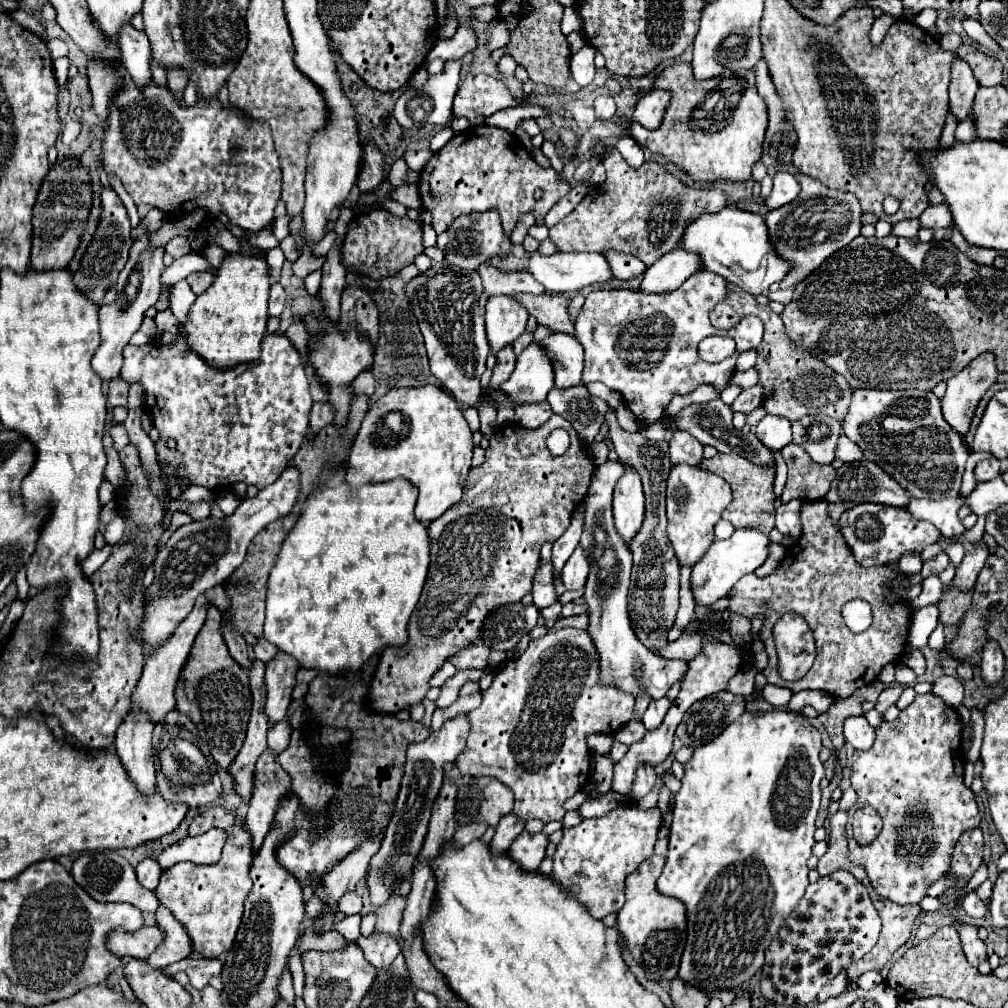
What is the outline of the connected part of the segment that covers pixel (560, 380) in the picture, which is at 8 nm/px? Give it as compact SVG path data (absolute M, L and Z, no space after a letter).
M554 332L550 338L542 340L540 344L546 346L550 360L558 362L558 366L554 366L556 388L570 388L582 384L584 354L578 340L574 340L570 334Z

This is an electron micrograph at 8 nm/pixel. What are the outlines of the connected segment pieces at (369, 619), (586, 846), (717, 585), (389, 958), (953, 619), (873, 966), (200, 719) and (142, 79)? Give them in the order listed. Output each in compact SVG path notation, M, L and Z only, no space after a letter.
M340 466L336 474L330 474L330 478L322 478L320 488L308 498L298 524L292 528L292 532L284 540L282 550L278 554L278 562L274 564L274 568L270 572L268 598L266 598L264 640L278 646L278 650L290 654L292 658L296 658L300 668L324 672L324 674L336 676L336 678L344 676L348 672L358 672L376 652L382 652L390 646L398 648L398 646L406 644L406 640L408 640L408 632L406 632L408 620L410 620L410 614L414 612L416 602L420 598L420 592L422 592L422 586L424 586L424 580L426 580L426 572L428 572L428 564L430 564L428 532L426 532L426 526L420 524L414 516L416 496L418 496L416 488L410 486L410 482L402 480L402 478L382 482L382 484L368 484L368 486L362 486L360 490L356 490L356 492L350 492L346 488L346 482L344 482L344 466Z
M624 804L622 808L616 808L614 812L610 812L604 818L582 820L582 824L564 832L564 838L558 844L556 854L554 854L552 876L562 888L568 890L568 894L572 894L576 900L580 900L596 920L602 920L608 914L616 914L624 904L626 876L632 874L642 864L642 860L648 860L654 856L654 842L656 842L656 834L661 825L662 815L658 808L642 812L642 810L634 808L634 804Z
M736 530L730 538L726 540L714 540L714 544L710 546L710 550L704 554L704 558L698 562L698 566L692 568L690 574L690 590L694 596L694 602L700 606L710 606L716 600L724 598L730 594L730 590L734 588L734 584L754 572L758 566L762 566L762 562L766 560L766 546L768 546L770 538L766 538L762 532L758 530Z
M372 932L368 938L360 938L358 946L364 950L366 960L376 968L376 972L386 970L386 966L390 966L400 952L396 938L378 932Z
M952 586L950 592L944 594L942 600L940 600L940 604L938 604L942 622L944 622L944 624L950 624L950 626L958 624L958 622L962 620L964 612L966 612L966 606L970 606L970 602L972 602L972 592L962 594L962 592L958 592L958 590Z
M870 888L870 896L872 896L872 902L874 902L880 918L882 918L882 932L880 932L880 938L878 938L876 946L858 964L854 962L850 966L850 970L848 970L850 988L848 990L858 988L856 982L864 972L868 972L868 970L882 972L886 962L890 962L892 954L908 940L912 924L920 914L920 906L894 904L894 902L874 894L872 888Z
M210 606L206 624L198 634L190 658L178 680L176 708L196 724L198 736L208 744L216 764L220 768L228 768L234 762L246 738L246 728L252 708L252 692L248 684L248 672L242 670L228 654L220 622L222 622L220 610L216 606Z
M132 26L122 28L120 32L120 50L122 50L122 62L132 76L134 84L142 90L148 84L152 84L152 70L150 70L150 60L152 60L152 50L150 42L144 32L138 32Z

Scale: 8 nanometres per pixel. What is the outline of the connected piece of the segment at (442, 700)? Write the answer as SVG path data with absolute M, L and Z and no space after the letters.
M474 670L456 672L456 674L442 686L442 694L440 694L440 698L436 700L436 706L440 706L440 708L452 706L452 704L458 700L460 688L462 688L468 680L478 680L478 682L480 682L484 674L486 674L486 670L478 670L478 672L474 672Z

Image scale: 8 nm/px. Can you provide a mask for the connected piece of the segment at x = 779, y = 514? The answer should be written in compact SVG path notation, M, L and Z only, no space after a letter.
M788 504L786 506L778 506L776 508L776 528L782 534L788 534L790 538L798 540L802 534L802 526L800 526L800 510L792 510Z

